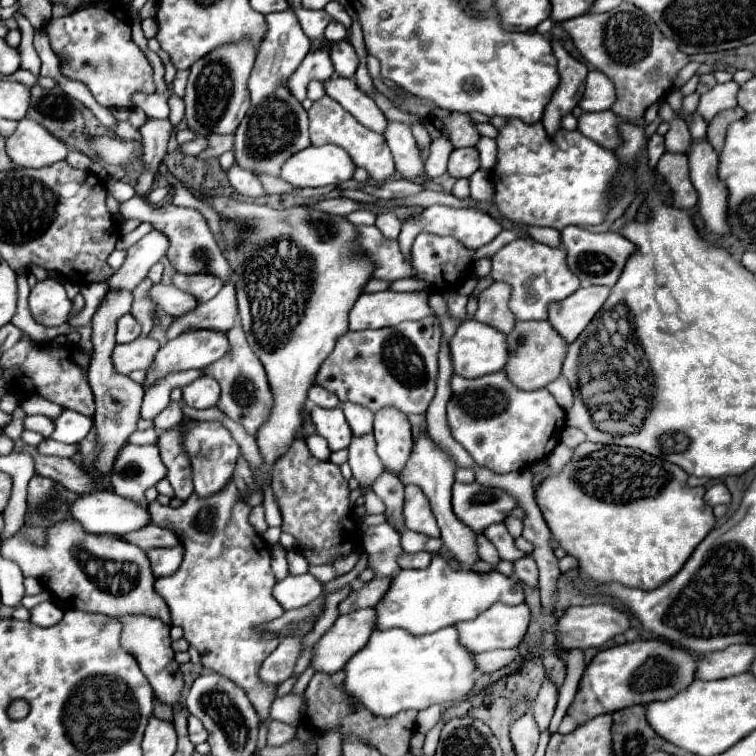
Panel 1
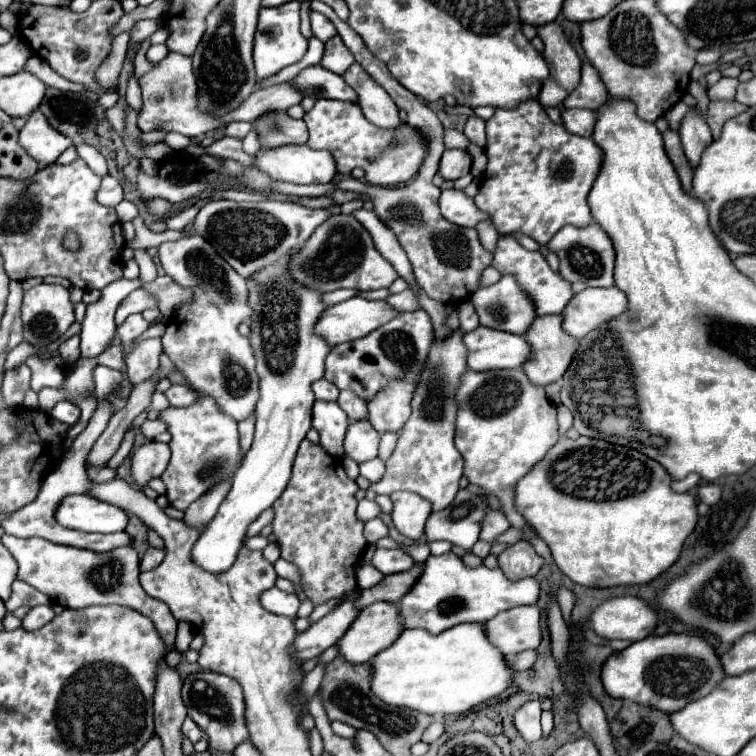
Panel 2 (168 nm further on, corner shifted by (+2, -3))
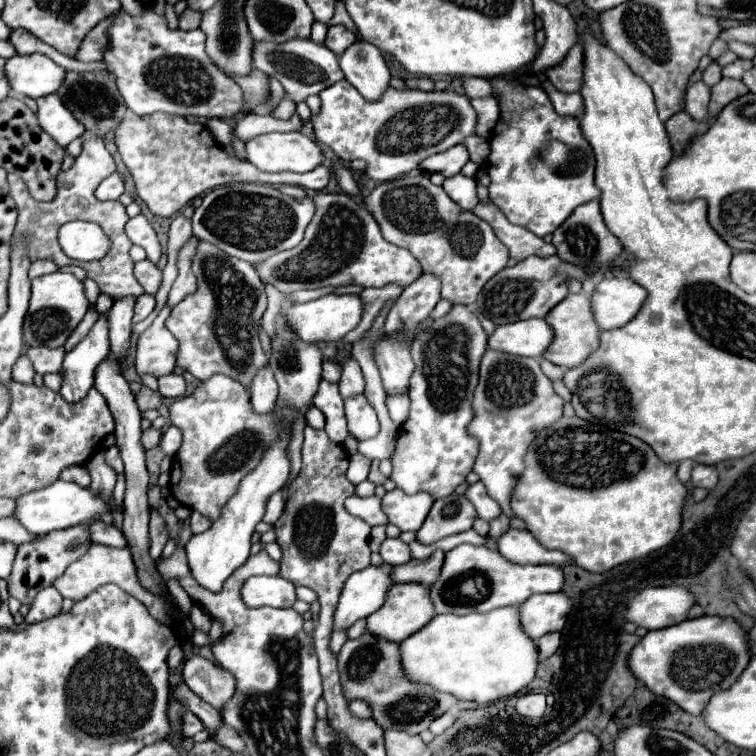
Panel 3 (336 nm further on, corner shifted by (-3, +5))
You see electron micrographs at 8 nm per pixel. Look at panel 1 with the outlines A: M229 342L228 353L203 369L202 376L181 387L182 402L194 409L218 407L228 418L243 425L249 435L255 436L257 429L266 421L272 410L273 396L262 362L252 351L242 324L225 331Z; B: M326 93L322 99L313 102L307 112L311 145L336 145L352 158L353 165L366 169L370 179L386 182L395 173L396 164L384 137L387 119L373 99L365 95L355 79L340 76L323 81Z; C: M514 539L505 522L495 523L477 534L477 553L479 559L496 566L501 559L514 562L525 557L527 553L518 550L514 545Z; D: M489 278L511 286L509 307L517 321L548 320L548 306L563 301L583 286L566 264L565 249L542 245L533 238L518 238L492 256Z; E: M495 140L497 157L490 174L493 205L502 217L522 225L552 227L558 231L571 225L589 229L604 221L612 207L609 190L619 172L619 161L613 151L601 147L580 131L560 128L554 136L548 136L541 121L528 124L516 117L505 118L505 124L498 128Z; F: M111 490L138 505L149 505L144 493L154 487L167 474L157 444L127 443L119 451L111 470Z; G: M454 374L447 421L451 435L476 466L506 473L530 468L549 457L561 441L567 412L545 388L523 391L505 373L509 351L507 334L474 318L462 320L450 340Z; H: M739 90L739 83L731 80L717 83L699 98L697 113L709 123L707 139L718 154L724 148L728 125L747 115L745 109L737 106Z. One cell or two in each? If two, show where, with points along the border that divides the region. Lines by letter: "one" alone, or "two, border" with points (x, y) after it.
A: two, border (202, 374), (210, 375), (219, 385), (219, 397), (215, 405)
B: two, border (326, 95), (337, 100), (365, 126), (382, 134)
C: two, border (483, 533), (493, 546), (501, 558)
D: one
E: one
F: one
G: two, border (504, 370), (497, 370), (475, 377), (466, 377), (459, 373), (454, 374)
H: two, border (736, 106), (718, 112), (709, 122)

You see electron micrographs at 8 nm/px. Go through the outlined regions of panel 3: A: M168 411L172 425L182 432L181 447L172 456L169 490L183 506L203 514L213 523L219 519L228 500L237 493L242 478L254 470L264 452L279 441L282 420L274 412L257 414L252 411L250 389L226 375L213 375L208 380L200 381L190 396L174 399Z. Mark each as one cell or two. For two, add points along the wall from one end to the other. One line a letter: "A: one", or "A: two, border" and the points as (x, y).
A: one

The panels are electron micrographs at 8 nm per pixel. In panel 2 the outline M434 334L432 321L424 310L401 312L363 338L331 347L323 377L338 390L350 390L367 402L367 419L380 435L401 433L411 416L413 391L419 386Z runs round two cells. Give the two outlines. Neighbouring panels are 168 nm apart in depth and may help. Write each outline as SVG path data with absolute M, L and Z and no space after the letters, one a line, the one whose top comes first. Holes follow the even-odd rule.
M424 310L401 312L389 323L370 334L331 347L325 361L325 380L338 390L350 390L367 403L388 389L394 380L405 380L412 387L419 386L427 356L435 341L432 321Z
M394 380L388 389L367 403L367 419L380 435L385 432L401 433L411 416L413 391L405 380Z

